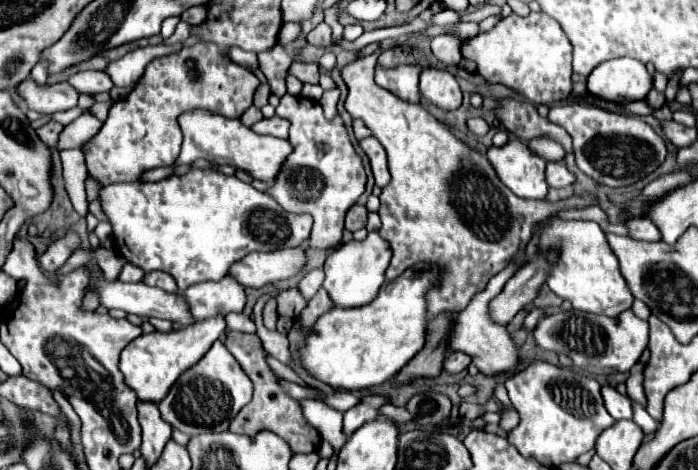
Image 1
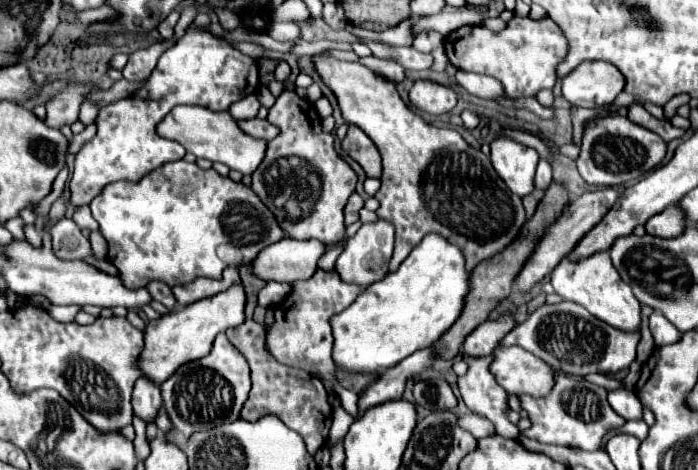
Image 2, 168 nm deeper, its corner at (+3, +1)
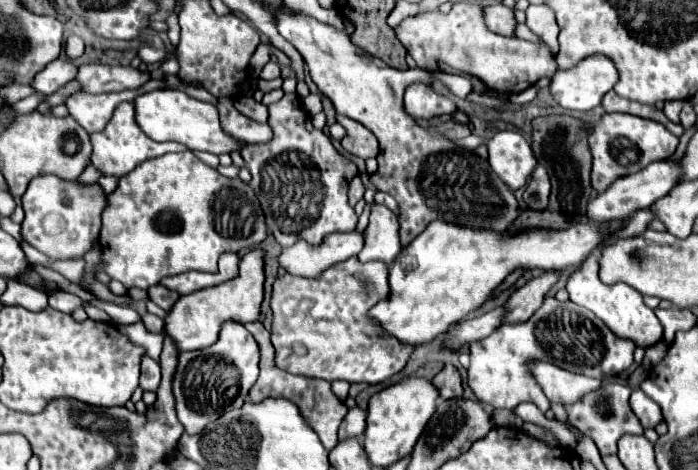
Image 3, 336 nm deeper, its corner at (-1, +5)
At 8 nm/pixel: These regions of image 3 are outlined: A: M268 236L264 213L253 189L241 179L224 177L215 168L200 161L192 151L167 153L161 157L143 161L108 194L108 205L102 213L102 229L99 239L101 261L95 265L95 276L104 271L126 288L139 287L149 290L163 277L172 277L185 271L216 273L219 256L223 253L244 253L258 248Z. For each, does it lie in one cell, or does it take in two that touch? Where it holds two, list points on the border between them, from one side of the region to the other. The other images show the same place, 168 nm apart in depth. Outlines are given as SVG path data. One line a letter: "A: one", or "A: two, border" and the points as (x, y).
A: one

